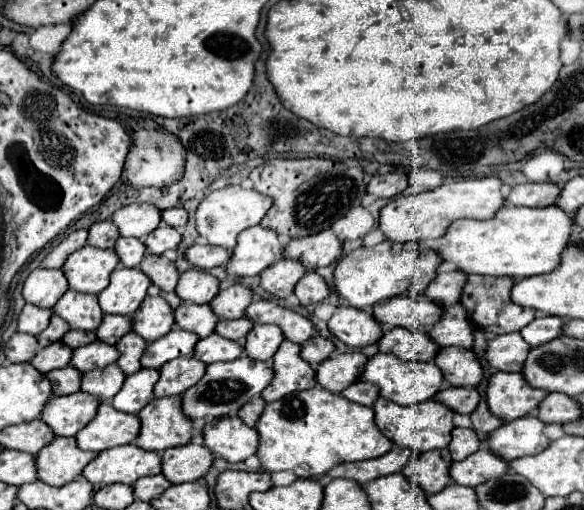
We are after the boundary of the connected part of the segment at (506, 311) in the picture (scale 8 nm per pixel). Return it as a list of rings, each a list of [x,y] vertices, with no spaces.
[[[469,275],[467,277],[461,303],[467,307],[471,319],[491,337],[511,333],[511,331],[521,331],[537,315],[529,311],[527,307],[517,307],[515,303],[509,303],[509,287],[513,287],[513,283],[515,283],[513,279],[489,279],[489,275]]]

